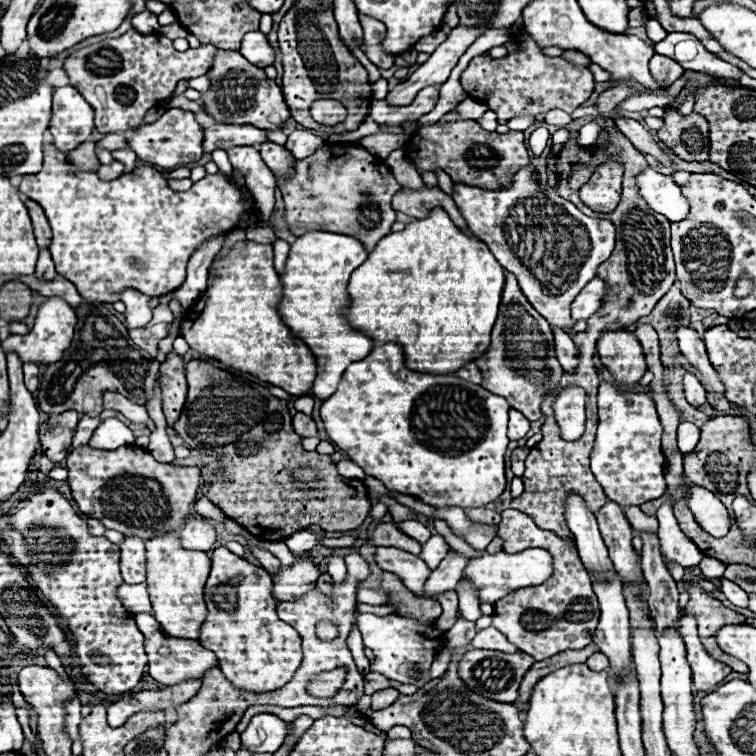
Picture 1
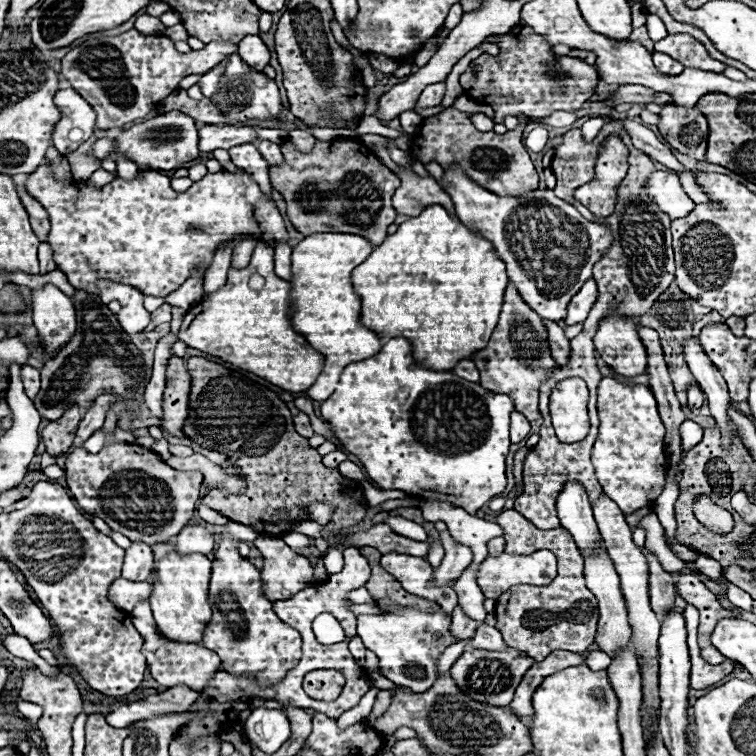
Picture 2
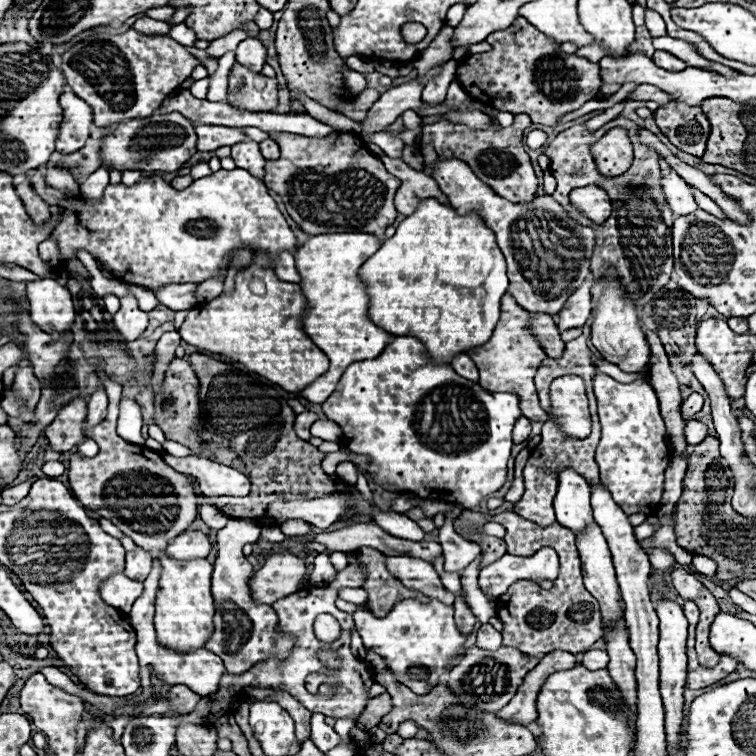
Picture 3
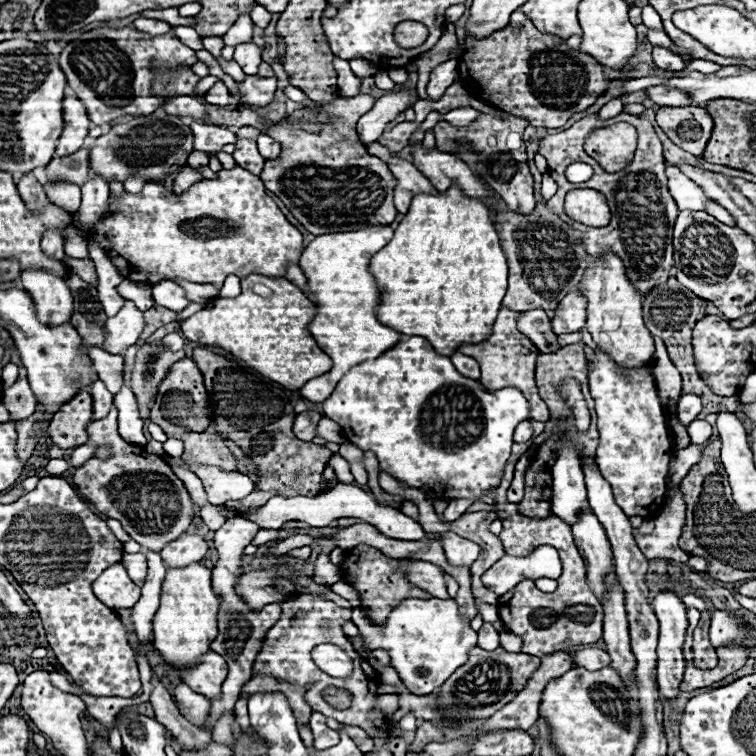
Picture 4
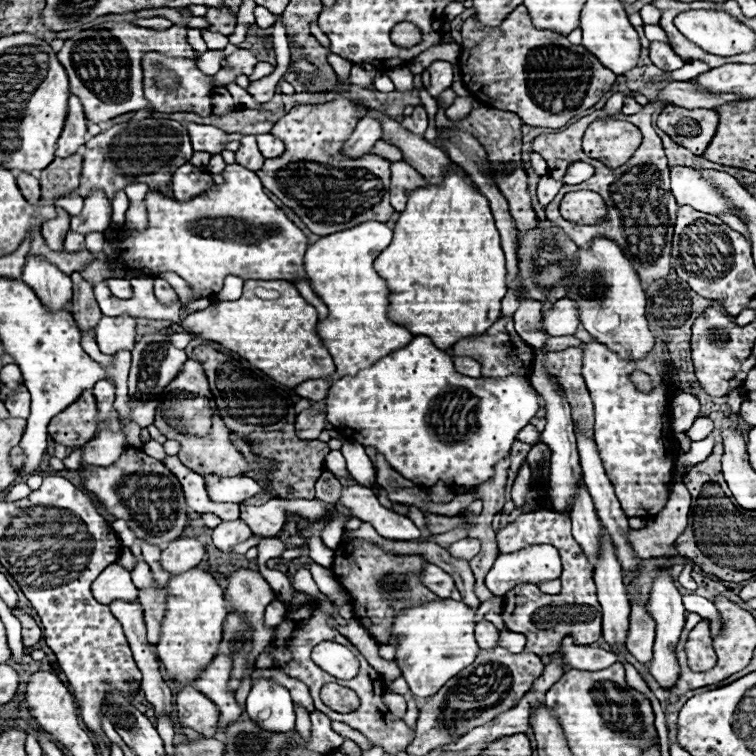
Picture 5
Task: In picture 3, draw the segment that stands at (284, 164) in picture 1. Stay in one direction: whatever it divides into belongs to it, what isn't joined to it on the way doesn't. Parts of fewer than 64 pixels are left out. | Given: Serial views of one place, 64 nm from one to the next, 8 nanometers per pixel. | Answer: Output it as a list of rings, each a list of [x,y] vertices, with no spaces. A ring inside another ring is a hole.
[[[266,138],[266,140],[260,142],[260,152],[264,154],[266,160],[276,160],[276,158],[280,156],[280,148],[278,148],[278,144],[276,144],[274,140],[270,140],[270,138]]]

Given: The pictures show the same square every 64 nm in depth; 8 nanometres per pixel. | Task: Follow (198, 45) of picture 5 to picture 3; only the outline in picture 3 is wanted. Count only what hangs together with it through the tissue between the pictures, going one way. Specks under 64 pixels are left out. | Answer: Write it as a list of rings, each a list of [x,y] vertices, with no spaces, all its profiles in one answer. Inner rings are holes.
[[[176,24],[176,26],[172,26],[172,30],[170,30],[170,34],[168,34],[170,38],[174,38],[174,40],[178,40],[180,44],[184,44],[184,46],[194,46],[196,44],[196,34],[190,30],[190,28],[186,28],[184,24]]]

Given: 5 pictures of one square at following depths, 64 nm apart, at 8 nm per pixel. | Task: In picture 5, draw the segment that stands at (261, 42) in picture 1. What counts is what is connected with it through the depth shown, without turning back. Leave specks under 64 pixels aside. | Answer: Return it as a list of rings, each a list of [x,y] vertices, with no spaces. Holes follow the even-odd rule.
[[[238,50],[230,56],[226,56],[226,66],[220,68],[220,72],[216,72],[212,78],[212,84],[215,86],[226,86],[230,82],[234,82],[234,78],[238,74],[250,74],[254,64],[256,64],[256,56],[250,52],[250,50]]]

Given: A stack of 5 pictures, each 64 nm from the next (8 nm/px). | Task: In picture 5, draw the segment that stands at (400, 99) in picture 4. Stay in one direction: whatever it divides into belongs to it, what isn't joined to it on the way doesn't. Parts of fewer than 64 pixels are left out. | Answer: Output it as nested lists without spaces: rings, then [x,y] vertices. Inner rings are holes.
[[[360,118],[356,130],[352,132],[352,136],[344,142],[342,154],[350,156],[350,158],[358,158],[364,154],[370,154],[370,150],[374,148],[374,144],[380,140],[380,122],[372,120],[372,118]]]

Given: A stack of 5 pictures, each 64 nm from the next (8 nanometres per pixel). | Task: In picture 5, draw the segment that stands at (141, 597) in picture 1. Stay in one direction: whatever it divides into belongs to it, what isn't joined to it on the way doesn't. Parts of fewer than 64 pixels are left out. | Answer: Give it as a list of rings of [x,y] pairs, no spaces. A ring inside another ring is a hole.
[[[110,564],[94,580],[92,596],[102,604],[110,604],[114,600],[136,600],[138,588],[132,584],[128,570],[118,564]]]

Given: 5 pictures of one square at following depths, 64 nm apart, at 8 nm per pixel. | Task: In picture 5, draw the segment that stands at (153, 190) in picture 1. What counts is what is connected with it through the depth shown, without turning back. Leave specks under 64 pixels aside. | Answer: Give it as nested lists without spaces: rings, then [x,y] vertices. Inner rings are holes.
[[[228,164],[222,174],[224,184],[214,184],[212,190],[188,202],[148,192],[148,228],[140,234],[120,240],[122,226],[112,226],[118,232],[114,242],[118,242],[128,270],[142,266],[144,276],[176,272],[198,296],[218,294],[228,274],[244,280],[308,280],[304,272],[306,234],[264,194],[260,178],[252,170]]]

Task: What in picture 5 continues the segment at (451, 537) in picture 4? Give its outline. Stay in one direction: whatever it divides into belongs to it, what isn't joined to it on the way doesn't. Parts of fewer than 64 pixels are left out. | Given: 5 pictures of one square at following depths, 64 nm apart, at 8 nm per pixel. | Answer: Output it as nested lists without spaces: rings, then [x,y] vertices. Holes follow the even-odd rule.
[[[462,538],[458,542],[454,542],[450,548],[450,554],[456,558],[464,558],[470,560],[480,552],[480,540],[478,538]]]

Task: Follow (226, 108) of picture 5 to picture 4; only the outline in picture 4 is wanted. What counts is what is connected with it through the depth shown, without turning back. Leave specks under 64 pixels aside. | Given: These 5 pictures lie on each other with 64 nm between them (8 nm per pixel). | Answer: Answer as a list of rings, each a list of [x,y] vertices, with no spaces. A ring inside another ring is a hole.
[[[222,82],[214,84],[206,92],[206,102],[208,104],[214,104],[214,106],[228,106],[230,104],[230,92],[228,92],[228,88]]]

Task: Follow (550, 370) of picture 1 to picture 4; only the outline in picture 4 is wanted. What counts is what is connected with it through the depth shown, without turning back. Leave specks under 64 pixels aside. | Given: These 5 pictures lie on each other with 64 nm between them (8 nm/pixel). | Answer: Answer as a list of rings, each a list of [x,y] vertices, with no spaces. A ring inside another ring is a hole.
[[[502,308],[496,322],[494,322],[492,334],[480,344],[462,344],[462,346],[458,346],[458,352],[478,360],[480,370],[482,370],[482,384],[486,388],[504,388],[504,386],[520,388],[524,392],[524,396],[528,396],[528,400],[532,404],[530,418],[540,420],[540,422],[548,422],[550,420],[550,410],[544,404],[544,400],[538,396],[538,388],[536,388],[536,382],[534,382],[536,358],[538,358],[540,352],[528,338],[524,338],[516,330],[516,318],[518,318],[518,312]]]

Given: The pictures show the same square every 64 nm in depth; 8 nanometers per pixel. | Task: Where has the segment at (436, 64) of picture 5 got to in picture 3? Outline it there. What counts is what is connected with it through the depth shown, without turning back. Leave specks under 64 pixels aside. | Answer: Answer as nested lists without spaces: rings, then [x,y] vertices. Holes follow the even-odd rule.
[[[452,58],[452,60],[448,60],[446,64],[442,64],[440,66],[440,72],[424,86],[424,90],[422,90],[422,100],[424,102],[428,102],[428,104],[440,104],[440,102],[444,102],[444,98],[446,98],[446,90],[448,90],[448,86],[450,86],[450,82],[454,80],[454,76],[456,76],[456,60]]]

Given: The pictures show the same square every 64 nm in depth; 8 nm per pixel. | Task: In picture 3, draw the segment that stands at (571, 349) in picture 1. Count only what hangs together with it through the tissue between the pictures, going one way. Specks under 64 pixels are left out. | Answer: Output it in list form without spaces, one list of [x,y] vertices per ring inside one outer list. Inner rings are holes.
[[[534,312],[530,318],[530,324],[526,324],[526,330],[532,330],[536,340],[542,344],[544,352],[548,356],[560,356],[564,350],[564,342],[560,340],[560,332],[552,320],[552,316],[542,314],[542,312]]]

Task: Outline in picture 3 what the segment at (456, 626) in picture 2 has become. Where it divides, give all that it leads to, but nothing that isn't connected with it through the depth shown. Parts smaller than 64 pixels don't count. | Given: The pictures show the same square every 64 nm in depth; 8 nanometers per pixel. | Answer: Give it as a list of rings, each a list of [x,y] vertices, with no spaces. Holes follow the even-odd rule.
[[[458,594],[456,600],[454,600],[454,610],[456,610],[456,624],[462,632],[472,632],[474,628],[474,622],[476,622],[476,616],[472,614],[470,606],[466,604],[464,596]]]

